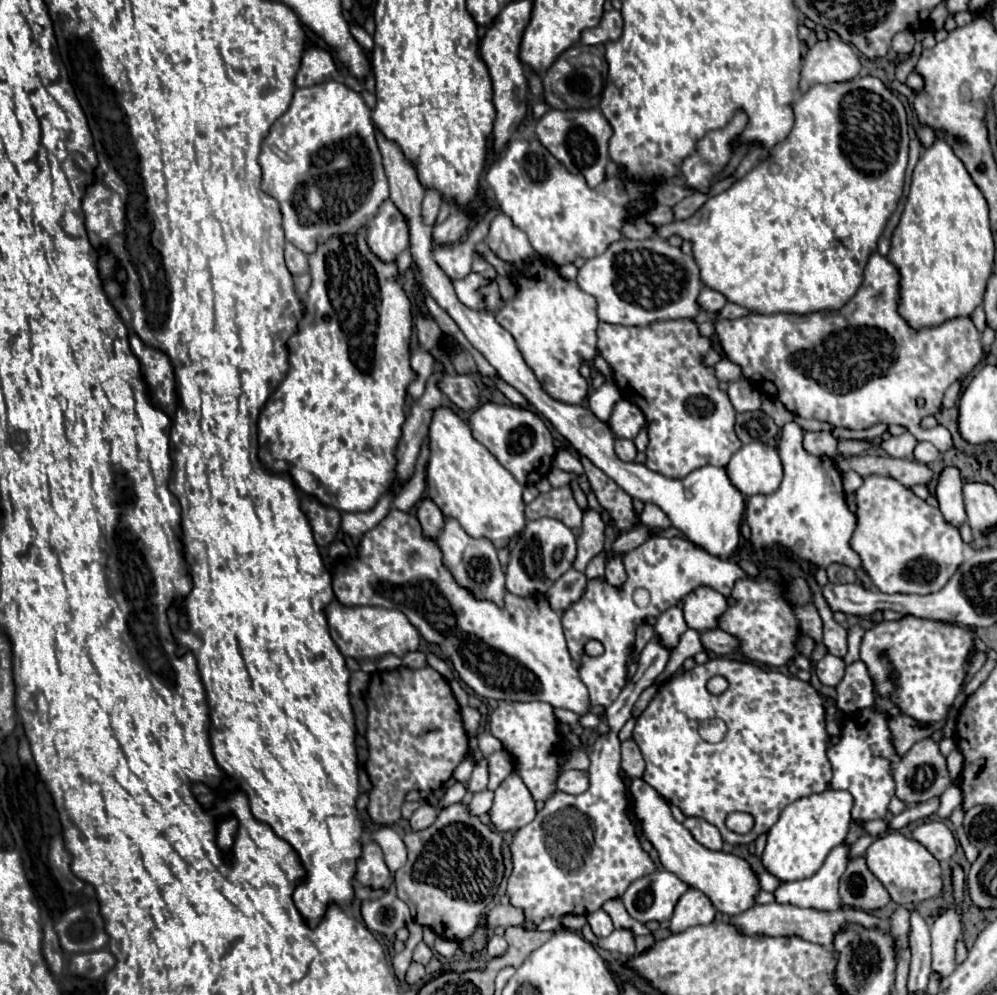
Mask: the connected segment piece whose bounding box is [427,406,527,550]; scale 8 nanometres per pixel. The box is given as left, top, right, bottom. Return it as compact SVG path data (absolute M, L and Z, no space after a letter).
M441 406L433 414L433 422L429 426L429 438L431 438L431 456L427 462L427 498L431 498L439 510L443 512L445 518L453 518L461 524L461 528L473 536L473 538L487 538L493 542L493 546L507 548L515 536L519 536L527 524L525 520L525 502L521 498L523 486L513 478L509 470L505 470L497 458L483 446L479 444L471 428L465 420L461 420L453 410Z

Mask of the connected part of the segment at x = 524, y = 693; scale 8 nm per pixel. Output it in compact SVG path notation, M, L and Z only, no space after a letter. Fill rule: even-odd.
M391 508L387 518L381 520L375 530L363 534L357 558L351 560L345 570L333 572L333 592L335 598L345 606L375 604L403 612L427 642L433 642L441 648L441 652L451 660L459 678L483 698L525 702L541 700L553 704L553 708L565 708L579 716L587 714L591 708L587 686L581 682L579 670L575 668L567 650L561 616L551 610L549 602L545 598L521 598L507 592L505 606L497 608L493 602L477 600L471 596L471 592L465 592L465 588L457 588L457 584L453 584L451 572L441 562L441 550L437 542L423 536L421 524L411 512Z

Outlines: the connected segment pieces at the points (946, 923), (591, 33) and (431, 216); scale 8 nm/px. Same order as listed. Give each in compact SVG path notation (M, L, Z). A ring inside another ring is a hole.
M955 908L943 912L931 926L931 970L939 976L945 978L953 972L957 966L955 962L955 940L961 936L961 922L959 922L959 912Z
M617 10L605 12L599 26L587 28L581 32L581 44L595 46L595 44L603 44L609 40L617 40L621 36L621 30L623 30L621 12L617 12Z
M429 188L429 190L425 192L425 198L423 198L423 212L421 212L425 224L429 224L429 226L435 224L441 202L443 202L443 198L441 198L441 194L439 194L435 188Z

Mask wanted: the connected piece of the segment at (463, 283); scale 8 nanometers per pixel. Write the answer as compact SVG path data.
M469 272L467 276L463 278L451 278L451 284L453 284L453 290L455 290L455 296L459 298L461 304L465 304L467 308L473 308L473 310L483 310L483 300L485 300L485 294L479 292L483 286L487 286L491 280L481 276L479 272Z

